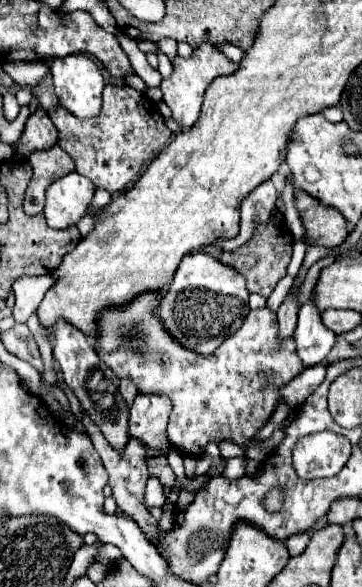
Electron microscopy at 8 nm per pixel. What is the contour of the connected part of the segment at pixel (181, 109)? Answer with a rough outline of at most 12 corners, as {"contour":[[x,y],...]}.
{"contour":[[212,43],[174,57],[162,101],[174,121],[196,123],[206,87],[236,71]]}

